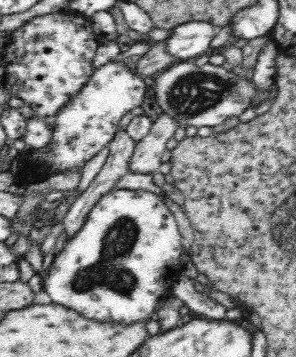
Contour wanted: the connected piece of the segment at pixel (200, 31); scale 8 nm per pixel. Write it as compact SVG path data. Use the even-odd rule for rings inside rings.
M208 21L188 22L170 30L164 42L168 52L178 59L193 60L206 53L218 30L219 27Z

